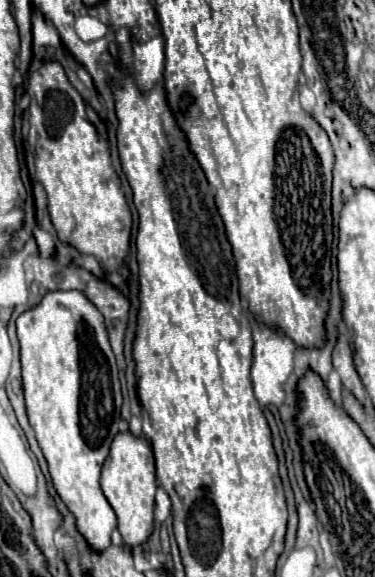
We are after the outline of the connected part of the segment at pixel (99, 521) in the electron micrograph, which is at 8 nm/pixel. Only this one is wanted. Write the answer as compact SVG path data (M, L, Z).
M76 290L70 292L48 292L42 302L24 312L18 320L18 342L20 342L20 360L22 360L22 382L30 426L36 432L36 440L42 448L42 454L48 462L52 484L76 518L76 528L86 540L88 548L96 554L104 552L110 546L112 532L116 528L116 514L108 504L100 488L100 470L110 452L114 436L120 432L122 416L122 394L118 382L116 360L108 344L108 334L104 320L96 306Z

